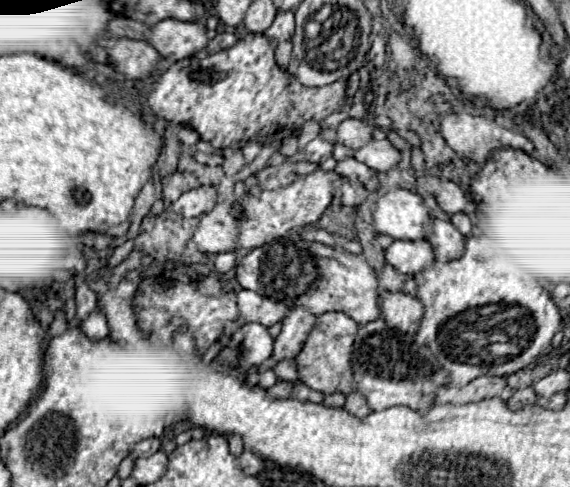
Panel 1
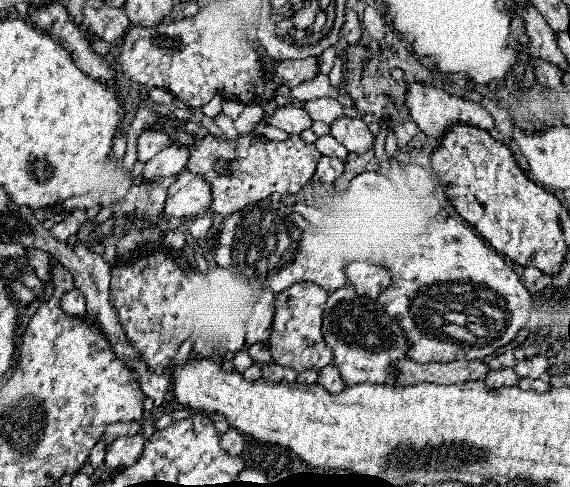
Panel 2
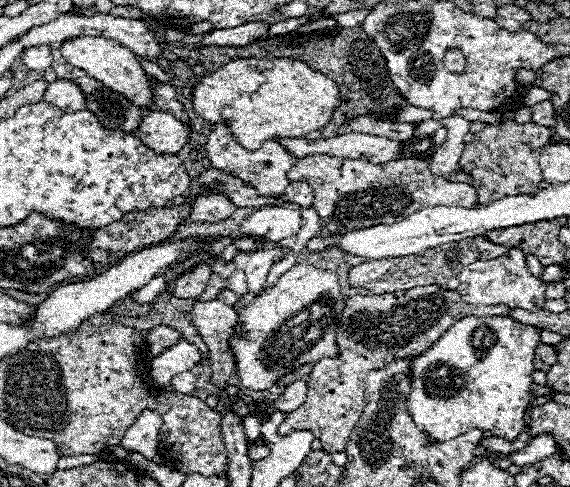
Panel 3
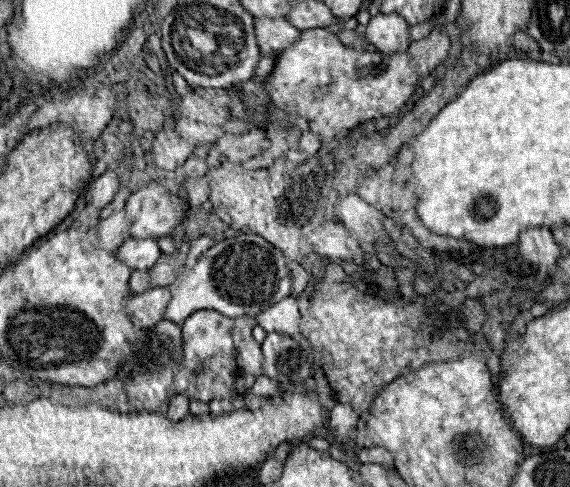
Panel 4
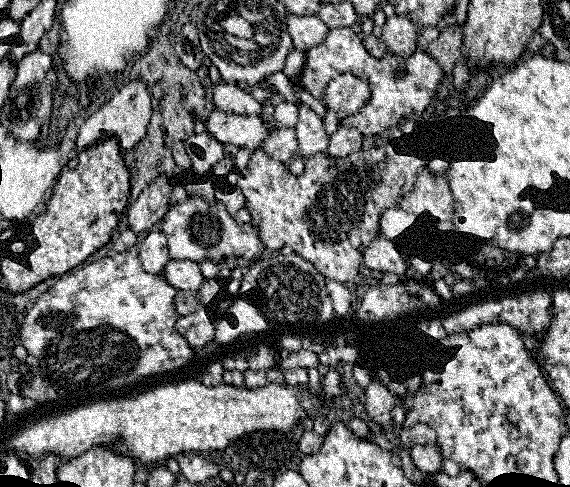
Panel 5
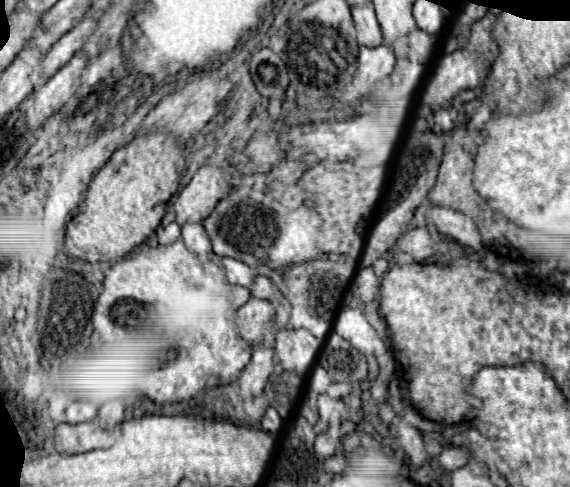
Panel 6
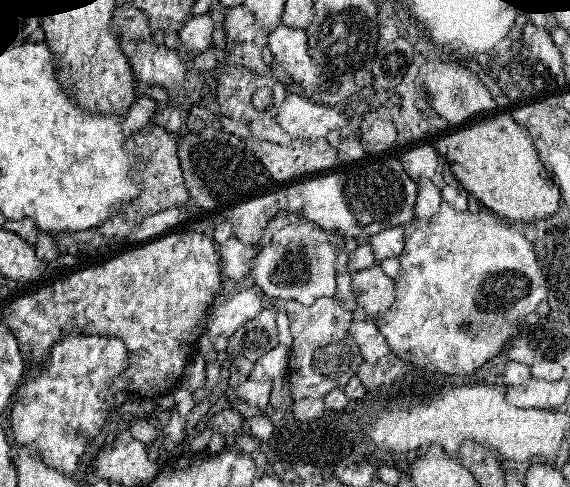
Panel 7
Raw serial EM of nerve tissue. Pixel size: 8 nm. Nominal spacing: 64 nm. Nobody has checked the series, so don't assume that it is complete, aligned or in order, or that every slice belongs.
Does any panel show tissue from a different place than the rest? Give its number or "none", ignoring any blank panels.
3

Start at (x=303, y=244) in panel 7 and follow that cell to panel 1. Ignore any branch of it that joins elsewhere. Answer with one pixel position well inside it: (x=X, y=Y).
(x=299, y=274)

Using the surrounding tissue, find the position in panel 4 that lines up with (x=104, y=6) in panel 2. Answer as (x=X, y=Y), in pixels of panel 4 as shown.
(x=429, y=41)

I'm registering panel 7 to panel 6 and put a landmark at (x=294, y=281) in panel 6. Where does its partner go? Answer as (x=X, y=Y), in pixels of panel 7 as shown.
(x=332, y=248)

